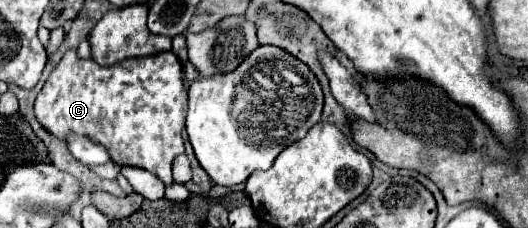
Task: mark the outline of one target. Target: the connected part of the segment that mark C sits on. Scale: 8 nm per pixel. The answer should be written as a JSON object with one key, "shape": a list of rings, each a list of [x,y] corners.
{"shape":[[[71,49],[63,55],[61,63],[53,69],[41,93],[37,95],[35,117],[47,131],[57,135],[59,139],[65,139],[69,133],[89,137],[91,141],[97,141],[99,145],[103,145],[117,165],[147,169],[153,175],[157,175],[165,185],[169,185],[173,183],[171,163],[177,155],[183,153],[181,133],[187,117],[187,111],[185,111],[187,93],[185,93],[181,75],[183,75],[181,61],[171,51],[125,59],[113,67],[99,67],[93,59],[79,59],[77,51]]]}

